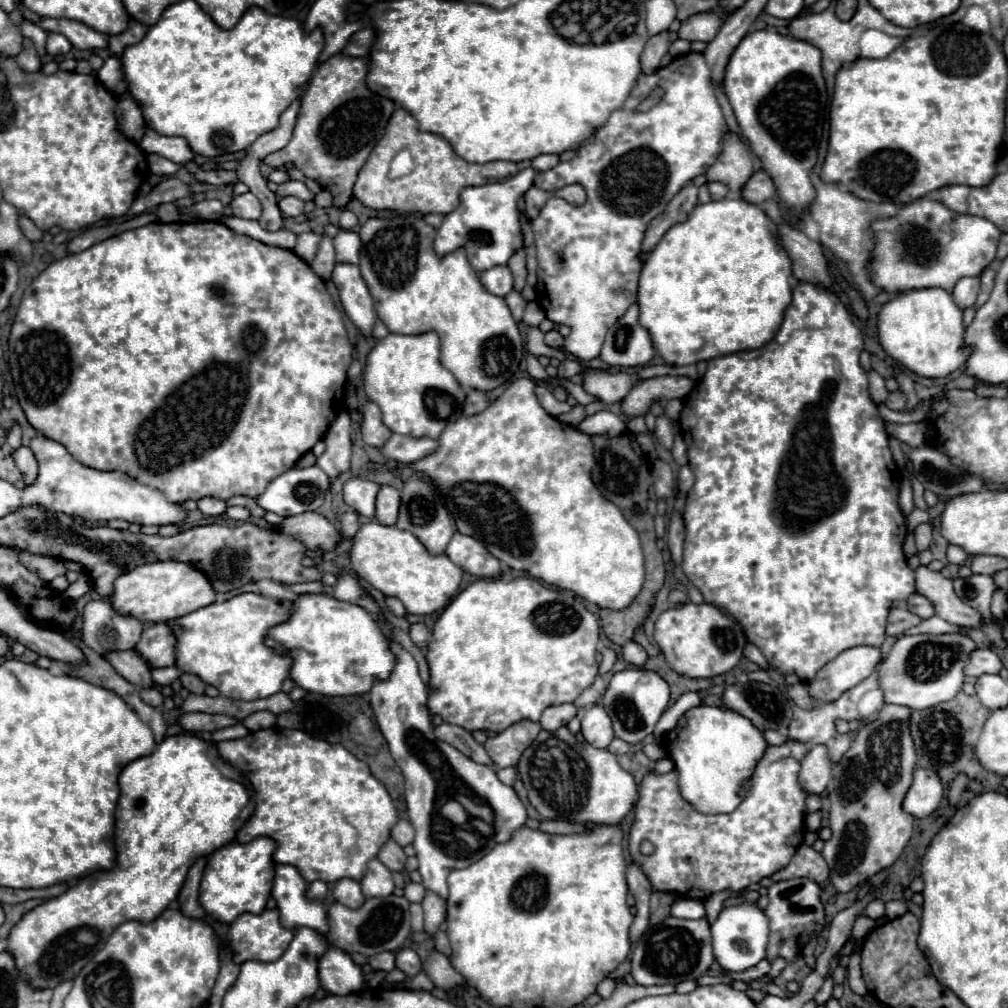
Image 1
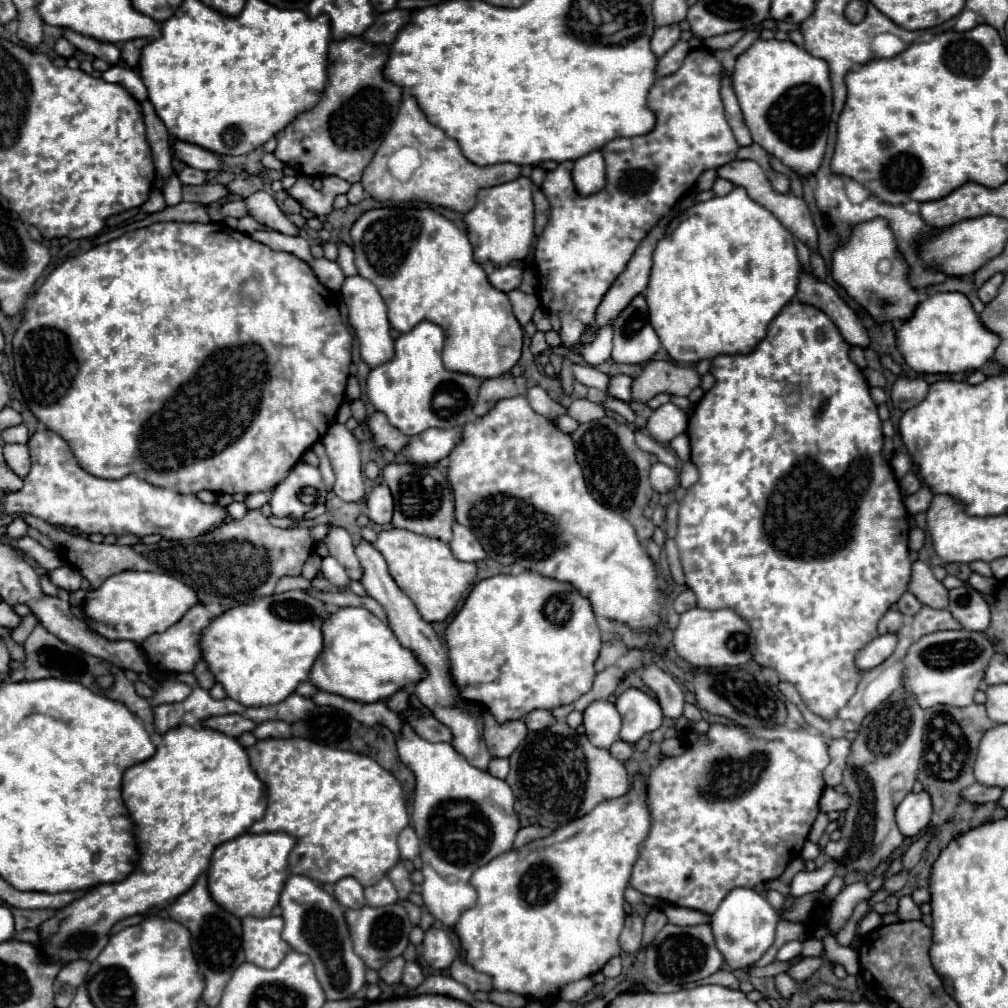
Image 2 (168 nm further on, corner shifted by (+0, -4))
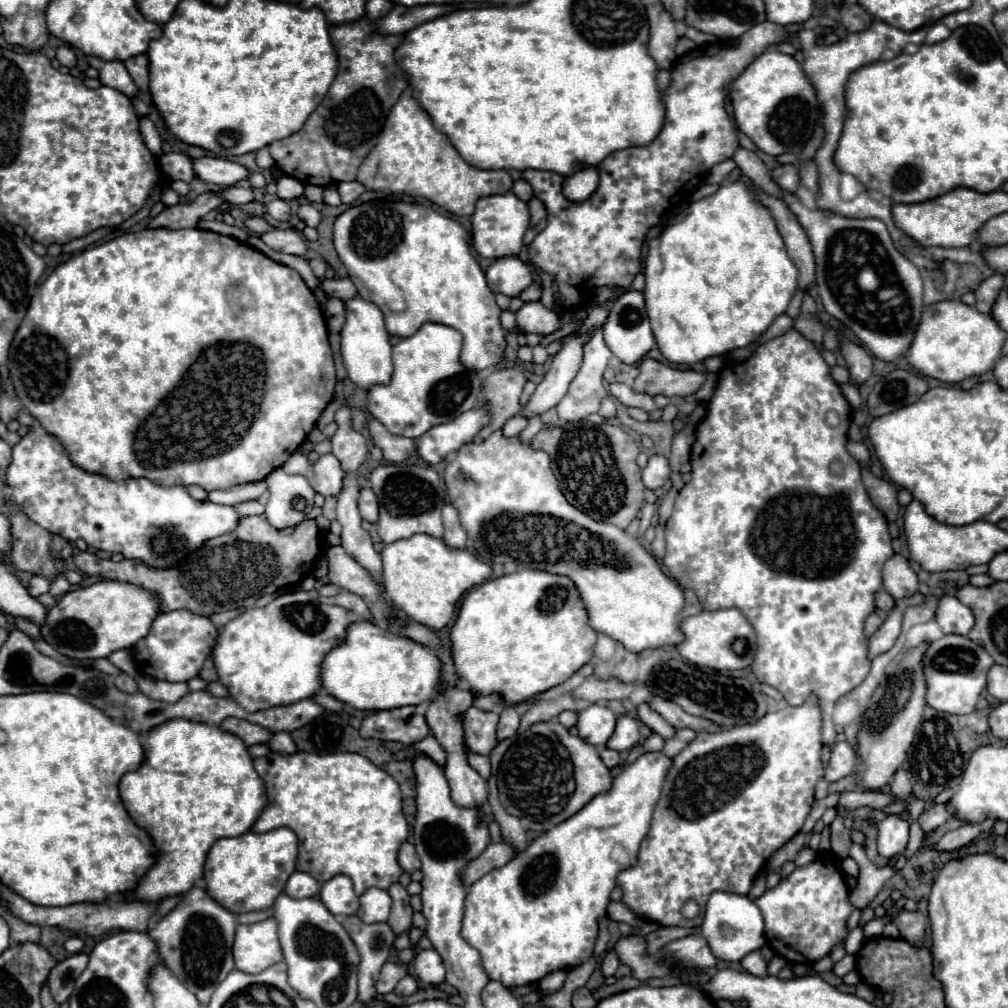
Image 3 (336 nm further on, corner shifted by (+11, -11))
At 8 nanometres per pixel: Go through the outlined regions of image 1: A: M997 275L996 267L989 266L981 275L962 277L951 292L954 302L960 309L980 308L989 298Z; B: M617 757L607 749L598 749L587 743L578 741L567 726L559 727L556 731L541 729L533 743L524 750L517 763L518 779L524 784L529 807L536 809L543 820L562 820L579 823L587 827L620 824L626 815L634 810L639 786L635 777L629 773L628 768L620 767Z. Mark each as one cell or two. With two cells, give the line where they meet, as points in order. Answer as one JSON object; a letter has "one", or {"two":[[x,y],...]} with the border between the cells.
{"A":{"two":[[981,275],[979,291],[976,295],[974,306]]},"B":"one"}

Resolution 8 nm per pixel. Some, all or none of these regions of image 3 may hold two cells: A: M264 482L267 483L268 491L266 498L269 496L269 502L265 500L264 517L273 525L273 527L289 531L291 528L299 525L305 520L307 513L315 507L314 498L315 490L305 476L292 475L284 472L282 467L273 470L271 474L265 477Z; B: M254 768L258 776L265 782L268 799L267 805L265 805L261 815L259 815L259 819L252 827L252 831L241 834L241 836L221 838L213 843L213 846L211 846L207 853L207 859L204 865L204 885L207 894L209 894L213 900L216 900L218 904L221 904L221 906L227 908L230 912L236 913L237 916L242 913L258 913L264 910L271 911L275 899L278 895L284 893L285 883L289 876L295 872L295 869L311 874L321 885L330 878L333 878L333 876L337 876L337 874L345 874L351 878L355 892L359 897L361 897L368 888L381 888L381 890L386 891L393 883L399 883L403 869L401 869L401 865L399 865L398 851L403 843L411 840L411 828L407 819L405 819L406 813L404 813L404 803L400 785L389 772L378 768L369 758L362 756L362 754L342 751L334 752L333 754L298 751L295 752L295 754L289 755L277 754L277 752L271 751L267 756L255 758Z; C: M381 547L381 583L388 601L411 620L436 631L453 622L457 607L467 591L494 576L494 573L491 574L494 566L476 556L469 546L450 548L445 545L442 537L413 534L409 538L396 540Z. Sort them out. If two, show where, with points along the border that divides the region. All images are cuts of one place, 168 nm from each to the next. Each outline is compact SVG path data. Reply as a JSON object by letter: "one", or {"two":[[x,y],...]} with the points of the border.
{"A":"one","B":{"two":[[251,831],[261,832],[280,826],[288,827],[297,836],[299,844],[296,868]]},"C":"one"}

